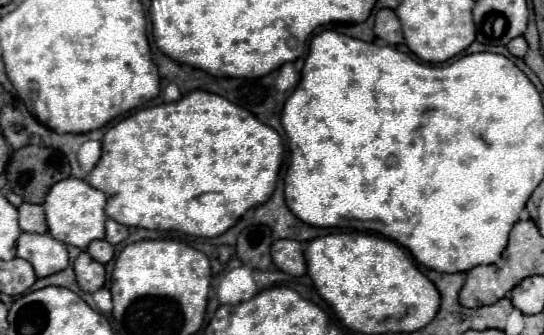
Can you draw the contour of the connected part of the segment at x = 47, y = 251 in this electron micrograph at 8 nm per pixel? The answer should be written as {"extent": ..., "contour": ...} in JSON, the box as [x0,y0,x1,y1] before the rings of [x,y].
{"extent":[16,232,68,278],"contour":[[[22,232],[16,246],[16,256],[32,264],[38,278],[62,272],[68,266],[66,244],[60,244],[50,234],[28,234]]]}

